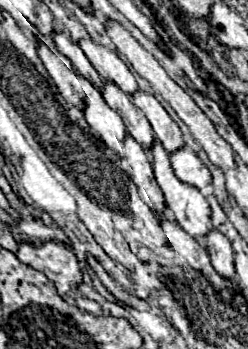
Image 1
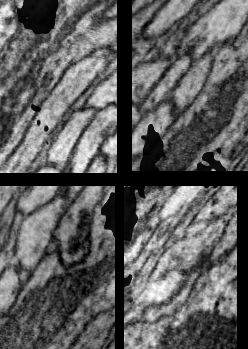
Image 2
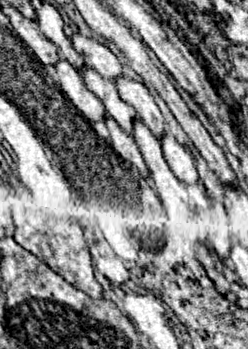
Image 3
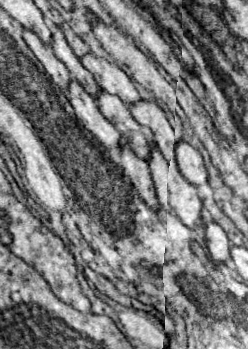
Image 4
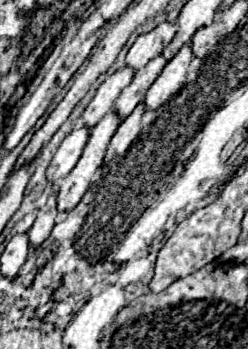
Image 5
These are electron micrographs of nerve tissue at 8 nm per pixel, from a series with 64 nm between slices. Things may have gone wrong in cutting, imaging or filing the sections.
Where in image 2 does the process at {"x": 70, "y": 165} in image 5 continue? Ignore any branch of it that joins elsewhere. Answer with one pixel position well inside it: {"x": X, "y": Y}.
{"x": 35, "y": 196}

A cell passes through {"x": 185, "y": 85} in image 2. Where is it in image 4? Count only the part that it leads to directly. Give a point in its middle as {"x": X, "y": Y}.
{"x": 55, "y": 68}

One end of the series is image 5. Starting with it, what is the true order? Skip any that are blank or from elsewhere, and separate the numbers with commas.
5, 3, 4, 1, 2

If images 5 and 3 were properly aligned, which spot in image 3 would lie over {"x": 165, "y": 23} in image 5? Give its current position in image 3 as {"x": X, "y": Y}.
{"x": 77, "y": 25}

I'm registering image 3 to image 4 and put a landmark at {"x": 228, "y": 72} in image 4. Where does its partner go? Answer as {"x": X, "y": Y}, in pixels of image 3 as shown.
{"x": 222, "y": 79}

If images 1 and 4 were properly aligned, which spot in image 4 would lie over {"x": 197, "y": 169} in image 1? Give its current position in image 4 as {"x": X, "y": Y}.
{"x": 201, "y": 172}

